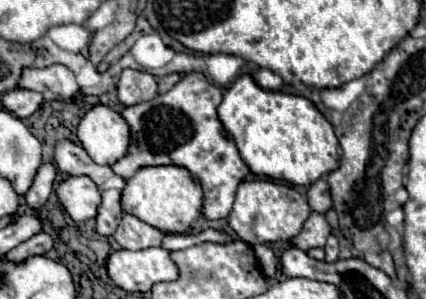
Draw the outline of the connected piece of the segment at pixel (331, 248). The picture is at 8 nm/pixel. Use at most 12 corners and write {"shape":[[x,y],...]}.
{"shape":[[331,234],[325,244],[325,262],[335,262],[339,242]]}

